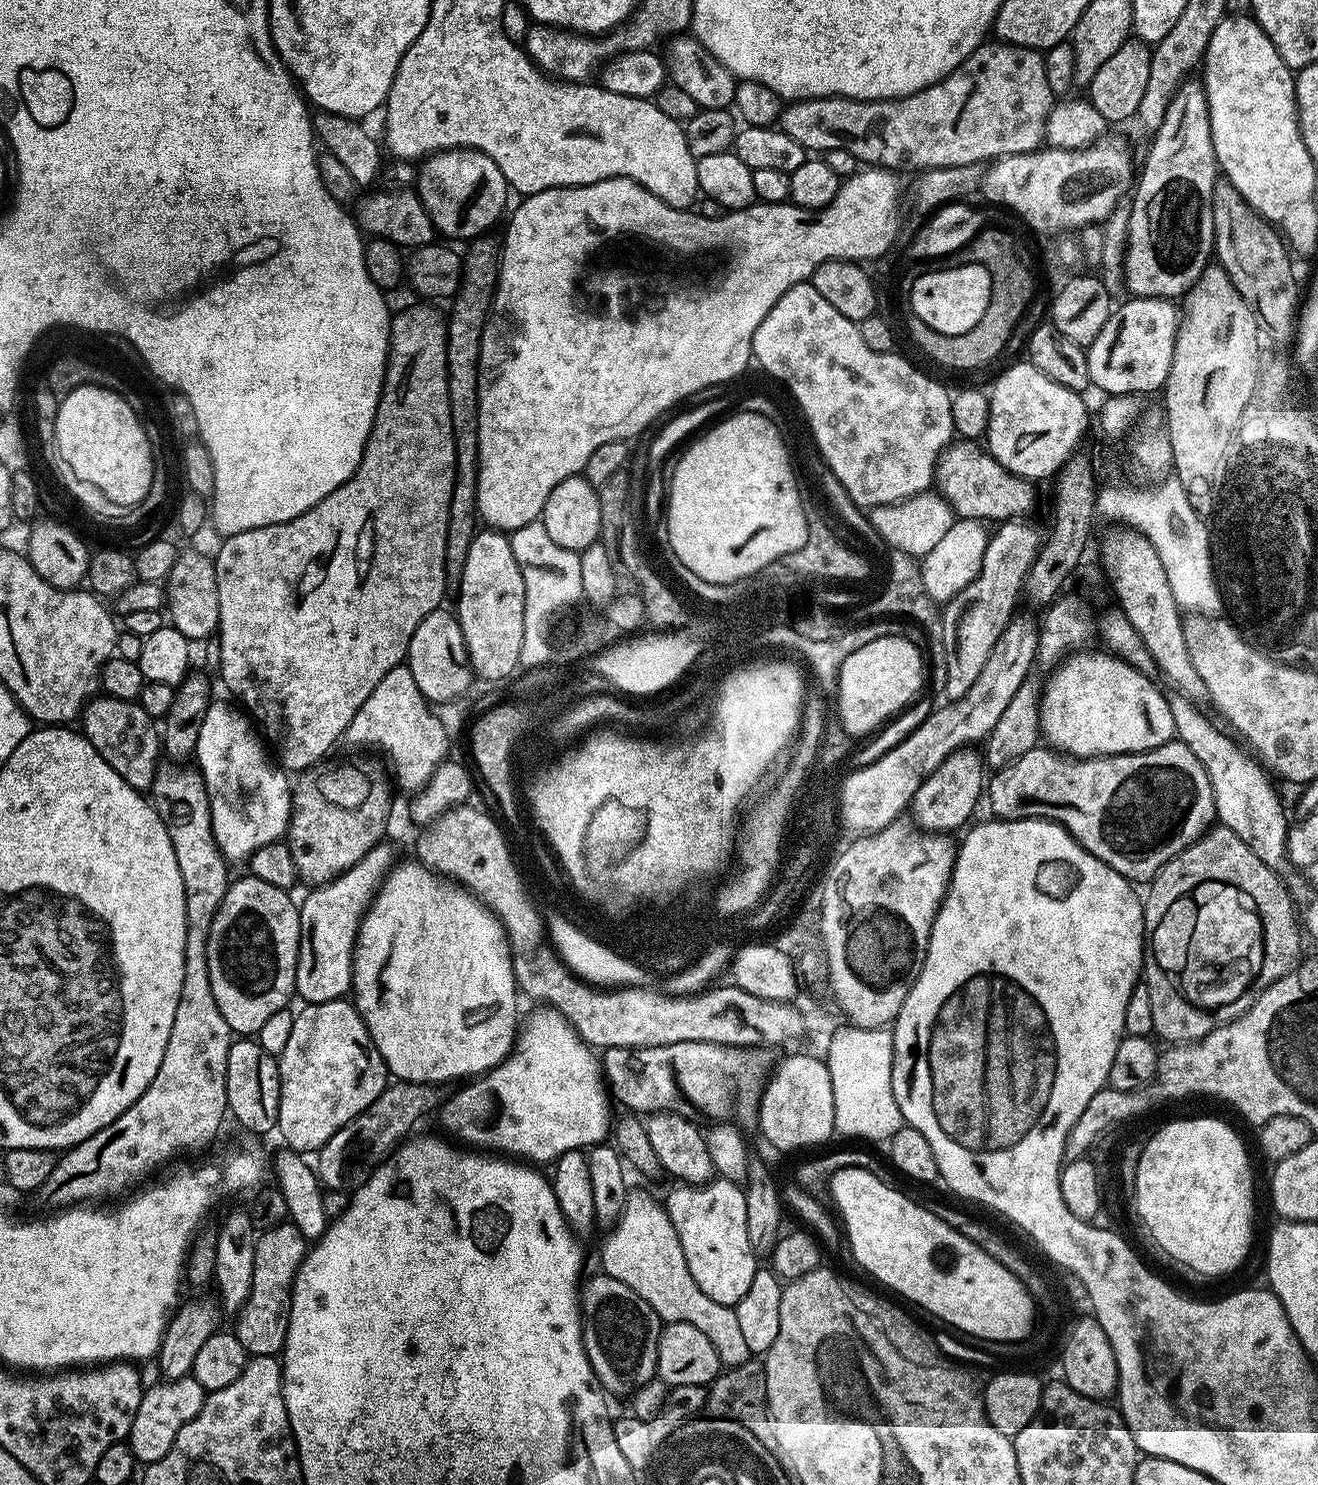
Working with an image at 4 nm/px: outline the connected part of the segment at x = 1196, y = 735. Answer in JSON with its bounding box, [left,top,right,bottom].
[1167,690,1290,858]

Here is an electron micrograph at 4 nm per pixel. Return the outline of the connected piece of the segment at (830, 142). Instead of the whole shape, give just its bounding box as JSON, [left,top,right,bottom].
[779,42,1054,170]

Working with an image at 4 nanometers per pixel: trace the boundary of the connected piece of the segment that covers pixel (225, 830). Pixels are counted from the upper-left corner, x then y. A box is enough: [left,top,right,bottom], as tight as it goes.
[194,701,291,860]

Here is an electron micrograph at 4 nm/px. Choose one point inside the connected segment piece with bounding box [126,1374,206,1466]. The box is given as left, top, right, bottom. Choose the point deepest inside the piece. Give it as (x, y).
(165, 1407)

